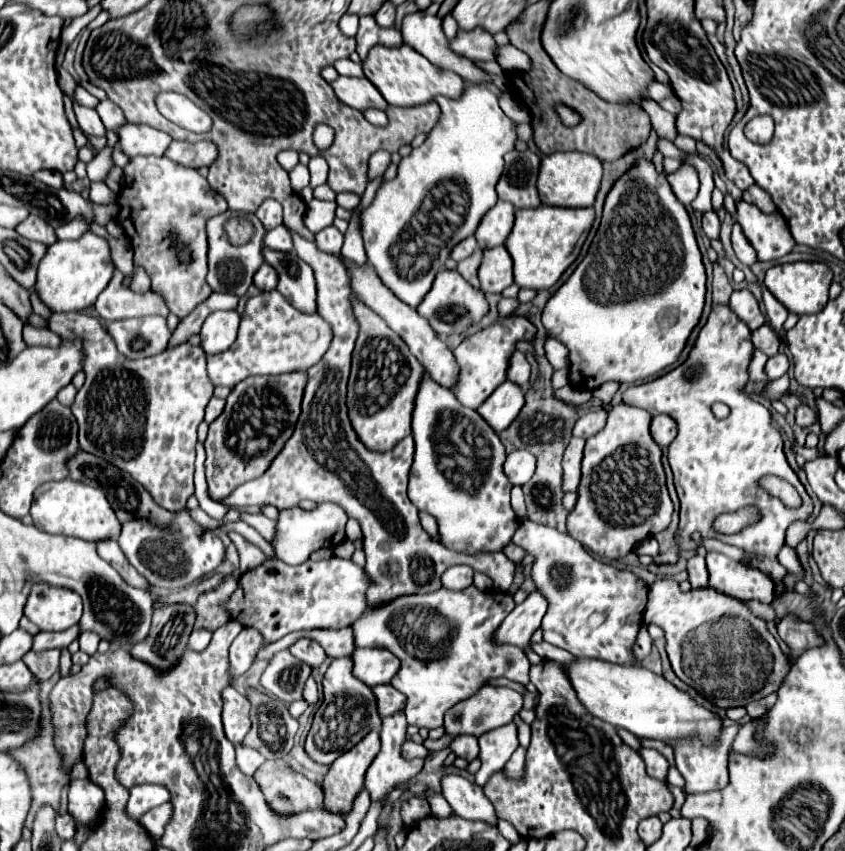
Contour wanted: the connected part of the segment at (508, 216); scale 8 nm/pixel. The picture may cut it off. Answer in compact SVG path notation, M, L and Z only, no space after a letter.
M499 200L479 222L479 228L475 230L475 238L479 242L479 248L495 248L505 242L505 238L511 232L513 226L513 204Z

